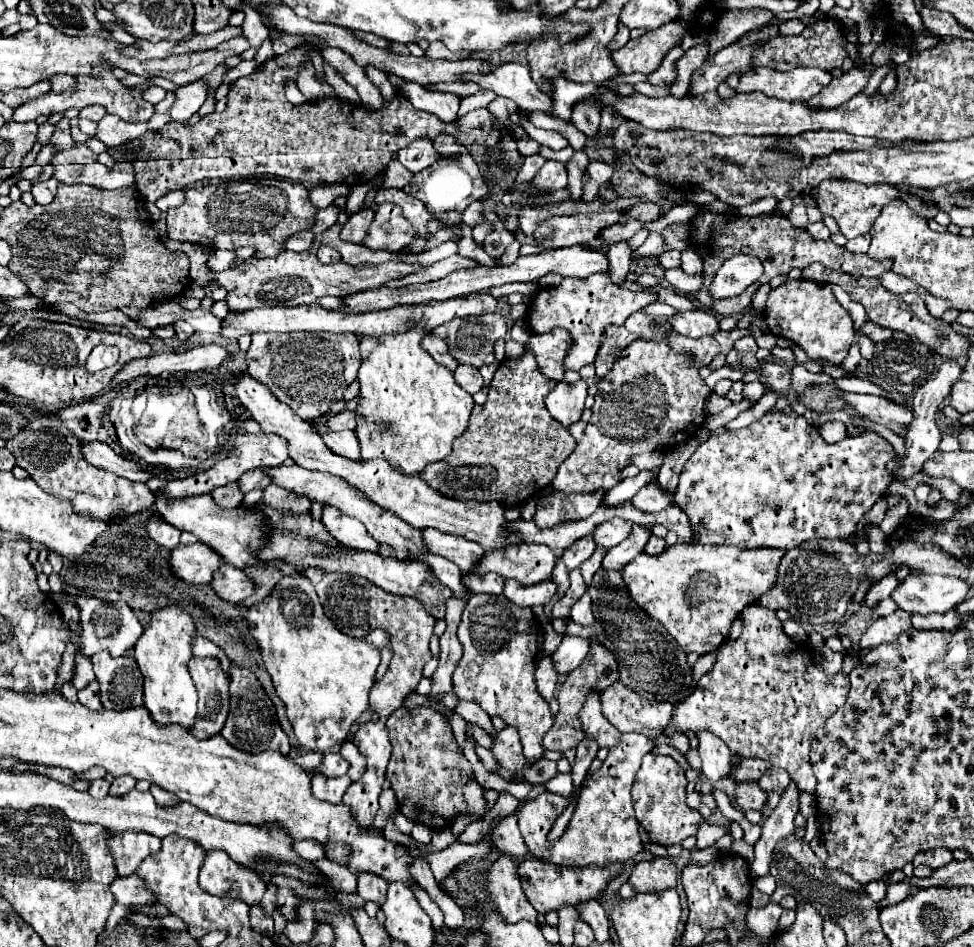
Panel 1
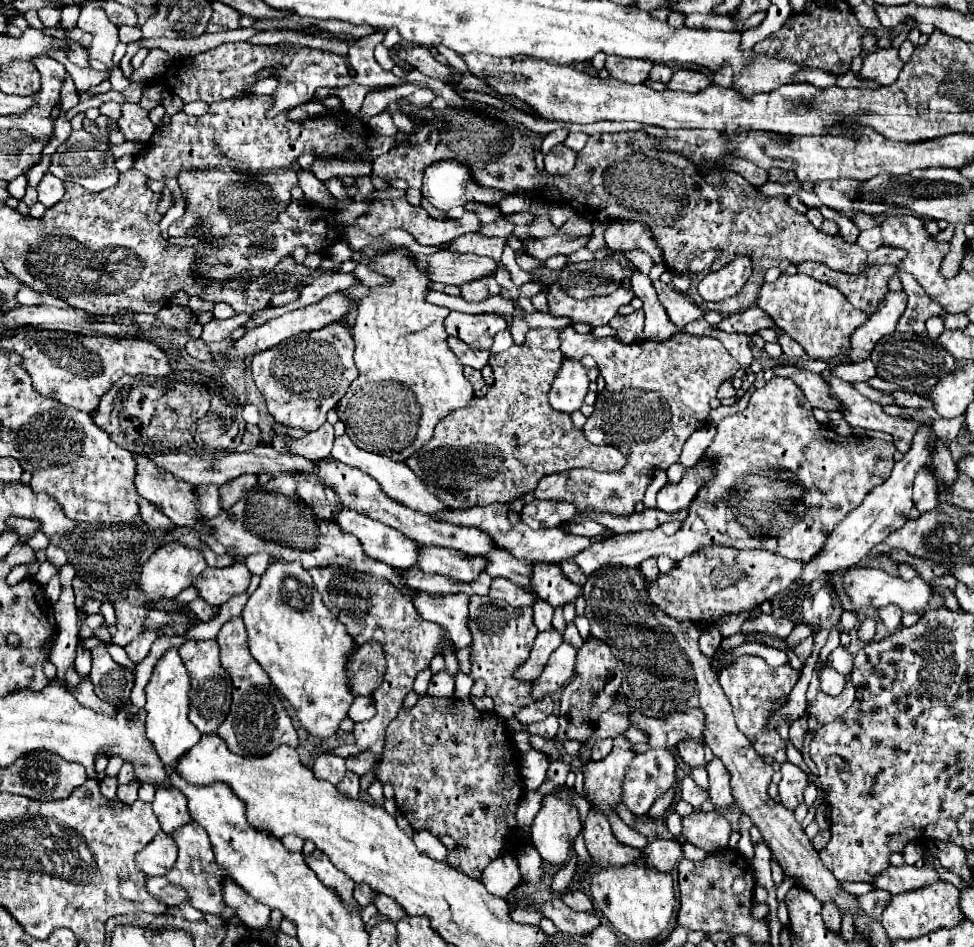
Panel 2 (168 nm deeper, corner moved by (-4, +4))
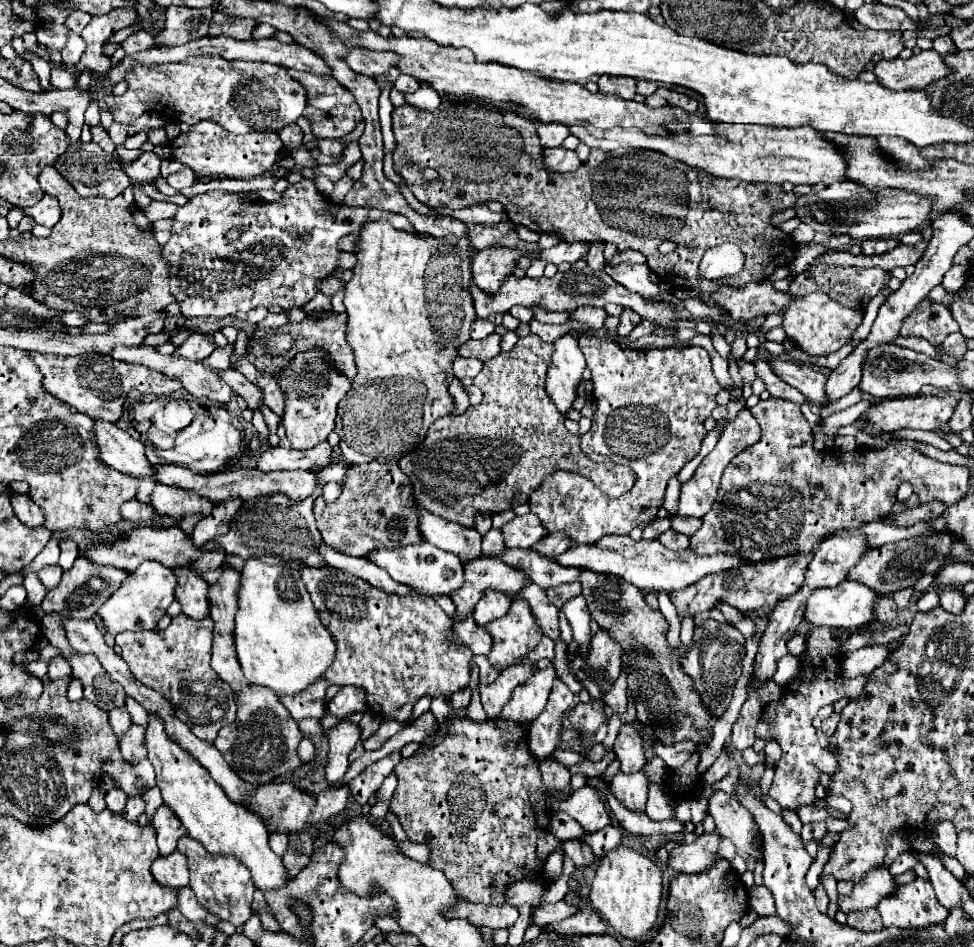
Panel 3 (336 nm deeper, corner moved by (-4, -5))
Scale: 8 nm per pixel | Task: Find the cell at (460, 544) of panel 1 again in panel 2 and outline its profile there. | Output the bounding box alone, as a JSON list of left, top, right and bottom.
[486,550,532,590]

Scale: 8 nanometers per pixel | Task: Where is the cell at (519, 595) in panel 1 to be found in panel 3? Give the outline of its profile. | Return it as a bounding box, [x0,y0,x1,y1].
[474,591,512,625]

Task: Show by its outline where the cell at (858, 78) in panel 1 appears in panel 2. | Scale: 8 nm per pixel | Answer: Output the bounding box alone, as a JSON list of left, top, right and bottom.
[860,48,904,84]

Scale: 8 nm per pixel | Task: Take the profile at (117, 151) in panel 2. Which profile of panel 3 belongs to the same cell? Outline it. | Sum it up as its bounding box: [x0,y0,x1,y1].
[122,153,162,181]

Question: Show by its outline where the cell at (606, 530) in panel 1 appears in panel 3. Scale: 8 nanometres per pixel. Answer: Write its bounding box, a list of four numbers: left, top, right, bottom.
[532,533,572,559]

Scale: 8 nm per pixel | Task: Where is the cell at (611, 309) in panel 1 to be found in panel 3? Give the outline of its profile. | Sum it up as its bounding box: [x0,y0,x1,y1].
[570,307,608,329]

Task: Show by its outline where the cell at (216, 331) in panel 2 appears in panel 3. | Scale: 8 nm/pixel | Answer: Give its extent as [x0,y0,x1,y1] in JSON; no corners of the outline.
[174,333,216,361]

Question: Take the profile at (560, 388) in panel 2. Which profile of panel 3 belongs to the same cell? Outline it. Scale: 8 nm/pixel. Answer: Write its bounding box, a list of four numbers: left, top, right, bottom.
[546,335,586,417]

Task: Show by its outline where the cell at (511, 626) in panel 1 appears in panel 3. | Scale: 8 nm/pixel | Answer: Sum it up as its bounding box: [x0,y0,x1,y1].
[484,599,542,669]

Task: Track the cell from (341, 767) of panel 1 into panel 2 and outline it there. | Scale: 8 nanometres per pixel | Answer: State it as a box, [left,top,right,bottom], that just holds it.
[346,752,376,776]

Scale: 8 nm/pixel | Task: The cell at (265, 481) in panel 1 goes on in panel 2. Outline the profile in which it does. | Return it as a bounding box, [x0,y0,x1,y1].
[220,474,256,510]

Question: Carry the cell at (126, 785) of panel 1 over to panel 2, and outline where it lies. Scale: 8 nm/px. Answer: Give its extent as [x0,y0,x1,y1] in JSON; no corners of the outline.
[118,782,140,804]

